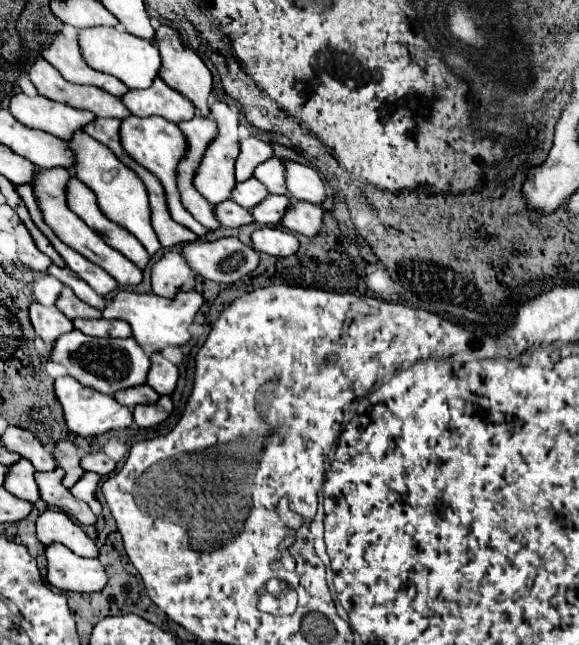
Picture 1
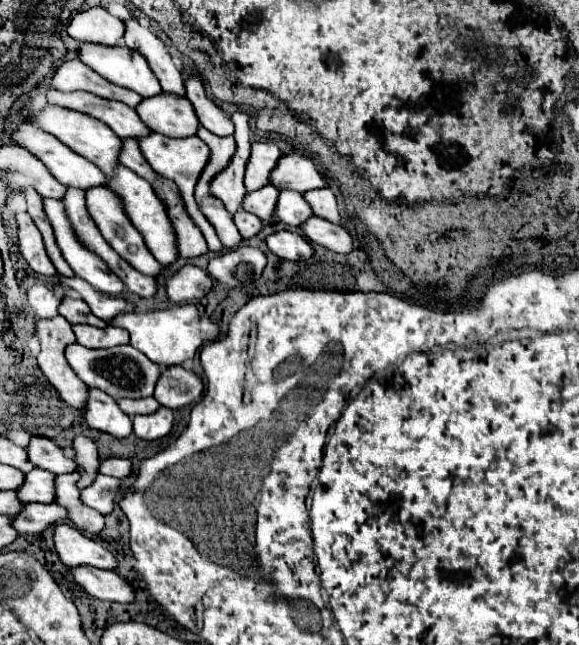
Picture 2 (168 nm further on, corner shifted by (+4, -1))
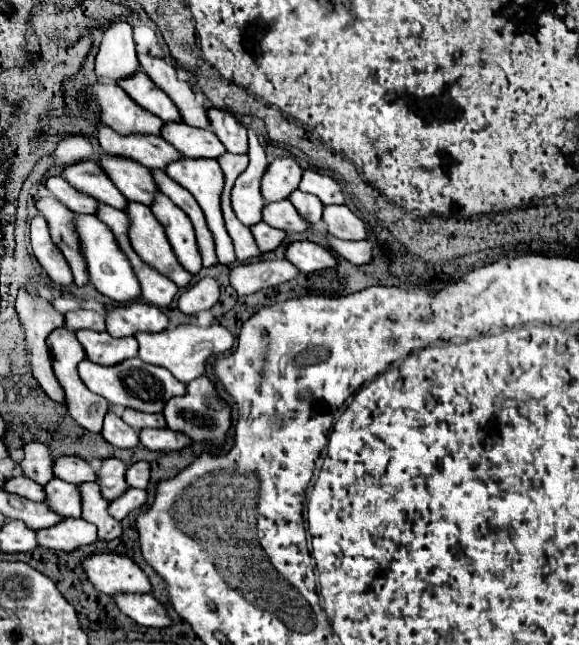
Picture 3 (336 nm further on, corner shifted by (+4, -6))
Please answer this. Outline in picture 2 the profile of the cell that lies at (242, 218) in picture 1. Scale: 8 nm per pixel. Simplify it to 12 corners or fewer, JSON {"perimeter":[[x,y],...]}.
{"perimeter":[[240,210],[234,222],[240,234],[254,238],[264,222],[254,214]]}

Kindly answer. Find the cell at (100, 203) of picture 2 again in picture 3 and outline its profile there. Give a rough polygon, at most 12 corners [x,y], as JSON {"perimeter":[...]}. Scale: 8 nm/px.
{"perimeter":[[128,201],[128,239],[144,263],[186,287],[192,275],[176,261],[162,225]]}

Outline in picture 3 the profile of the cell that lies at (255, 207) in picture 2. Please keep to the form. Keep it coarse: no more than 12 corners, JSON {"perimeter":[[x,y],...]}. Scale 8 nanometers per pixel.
{"perimeter":[[288,199],[266,203],[262,221],[270,227],[306,231],[310,225]]}

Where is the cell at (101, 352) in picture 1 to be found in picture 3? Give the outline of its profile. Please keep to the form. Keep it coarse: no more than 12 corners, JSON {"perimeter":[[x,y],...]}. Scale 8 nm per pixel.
{"perimeter":[[138,357],[100,367],[78,375],[108,403],[162,411],[184,383]]}

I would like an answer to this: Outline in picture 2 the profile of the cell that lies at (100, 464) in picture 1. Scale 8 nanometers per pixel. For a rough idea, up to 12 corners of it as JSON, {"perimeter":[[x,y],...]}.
{"perimeter":[[108,458],[100,472],[114,478],[128,478],[132,462],[126,458]]}

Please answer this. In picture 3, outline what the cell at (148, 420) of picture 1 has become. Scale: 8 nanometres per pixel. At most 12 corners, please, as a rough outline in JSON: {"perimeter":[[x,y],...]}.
{"perimeter":[[170,427],[140,431],[150,451],[182,449],[190,439]]}

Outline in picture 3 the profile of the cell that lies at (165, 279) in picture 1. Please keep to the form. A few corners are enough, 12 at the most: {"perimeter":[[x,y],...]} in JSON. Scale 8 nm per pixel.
{"perimeter":[[212,277],[200,279],[178,297],[182,313],[210,309],[220,297]]}

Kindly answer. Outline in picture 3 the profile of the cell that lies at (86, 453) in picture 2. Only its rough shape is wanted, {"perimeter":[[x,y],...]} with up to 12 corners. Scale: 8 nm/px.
{"perimeter":[[102,459],[96,483],[104,499],[122,495],[126,463]]}

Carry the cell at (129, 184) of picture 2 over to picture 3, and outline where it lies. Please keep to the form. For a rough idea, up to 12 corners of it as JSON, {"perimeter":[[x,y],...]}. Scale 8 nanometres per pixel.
{"perimeter":[[160,191],[150,211],[164,227],[178,263],[202,269],[194,227]]}

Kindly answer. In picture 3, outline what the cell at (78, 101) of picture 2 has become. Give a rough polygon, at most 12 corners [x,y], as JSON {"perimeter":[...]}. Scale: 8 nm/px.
{"perimeter":[[98,125],[110,155],[164,169],[182,155],[156,135],[116,135]]}

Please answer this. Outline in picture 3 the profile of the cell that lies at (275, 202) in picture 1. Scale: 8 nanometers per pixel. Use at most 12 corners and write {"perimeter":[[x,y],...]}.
{"perimeter":[[292,191],[288,201],[302,219],[316,225],[322,201],[316,195]]}

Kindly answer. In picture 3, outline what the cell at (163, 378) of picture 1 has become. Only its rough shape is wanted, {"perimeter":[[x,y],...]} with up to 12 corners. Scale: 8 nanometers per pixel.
{"perimeter":[[208,377],[168,399],[168,427],[222,447],[230,407]]}

